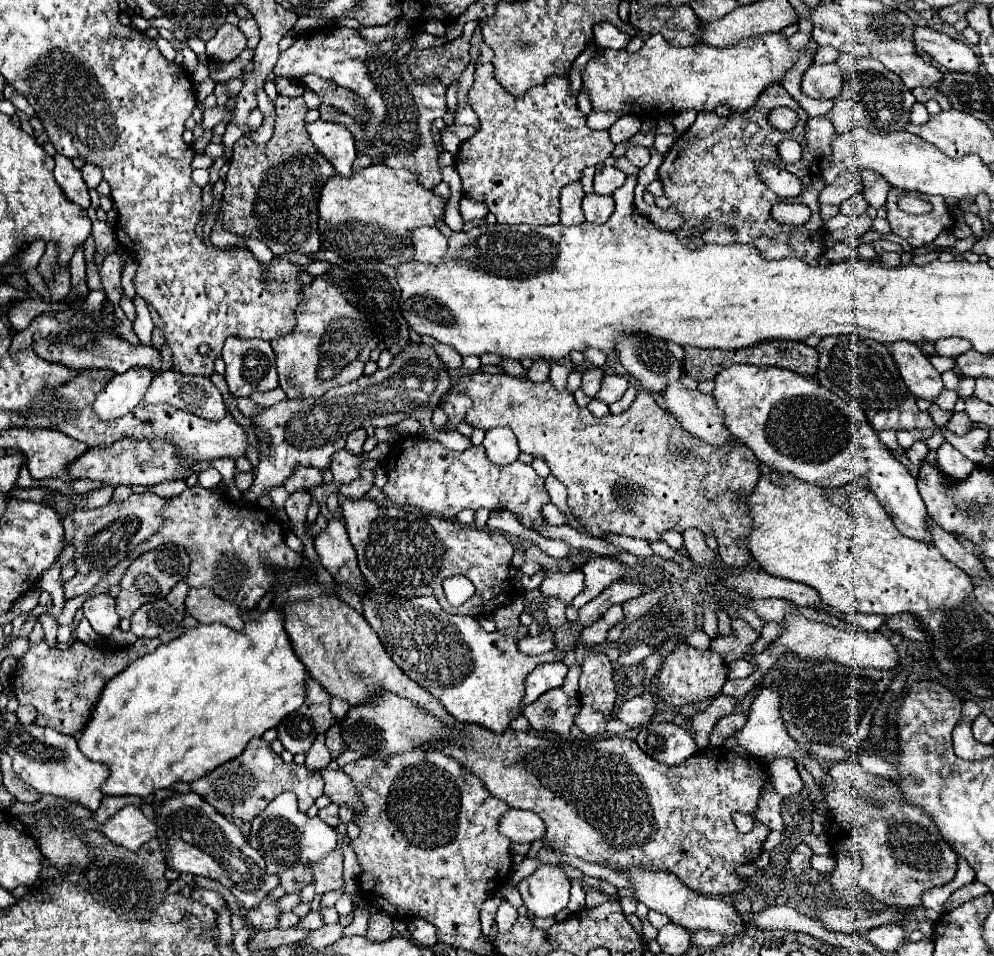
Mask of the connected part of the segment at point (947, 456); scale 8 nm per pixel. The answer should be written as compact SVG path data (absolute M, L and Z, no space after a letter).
M945 442L937 450L937 468L945 478L953 482L963 482L965 476L969 476L975 468L975 464L967 460L959 450L955 450L949 442Z

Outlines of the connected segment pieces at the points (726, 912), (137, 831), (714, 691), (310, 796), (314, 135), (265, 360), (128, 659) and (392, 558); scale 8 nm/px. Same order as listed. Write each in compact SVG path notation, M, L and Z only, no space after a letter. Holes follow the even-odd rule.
M625 870L627 876L633 880L633 890L637 892L639 902L643 902L647 908L657 910L665 916L671 918L671 922L677 922L683 928L689 928L691 932L695 930L709 930L709 932L717 932L721 936L739 936L745 930L745 922L741 920L741 916L737 914L737 910L727 904L721 898L715 896L707 896L707 894L699 894L691 888L687 888L685 884L681 884L673 874L669 872L653 872L653 870Z
M125 806L113 814L105 824L97 828L113 844L119 844L127 850L139 850L149 838L157 836L155 822L145 818L143 812L135 806Z
M681 644L663 662L659 674L659 696L667 704L683 706L683 704L701 704L709 700L709 696L717 696L721 686L725 684L725 662L711 650L697 650L689 644Z
M253 738L241 756L217 766L203 778L191 782L191 790L209 802L225 818L239 818L251 822L267 804L281 792L295 792L299 800L299 810L307 810L323 794L323 778L319 772L311 772L295 762L283 762L279 754L273 752L271 744L263 738Z
M317 120L313 124L305 126L309 132L309 138L313 146L319 150L321 156L329 160L329 164L335 168L341 176L351 176L353 160L357 158L355 142L351 132L337 122L325 122Z
M231 336L225 340L223 346L223 360L225 360L225 380L229 384L229 390L233 396L249 396L255 390L273 390L279 386L277 380L277 368L275 368L275 352L269 342L253 338L245 340L239 336Z
M163 632L157 638L139 638L133 646L117 648L117 650L89 648L79 640L71 644L67 650L57 650L57 648L49 648L47 642L41 640L39 644L31 644L27 654L19 658L17 670L11 678L11 686L21 704L31 704L33 708L37 708L37 720L35 720L37 724L75 736L85 728L89 714L93 712L105 684L113 676L117 676L125 666L129 666L133 660L153 652L157 646L173 638L175 638L173 632Z
M369 498L345 500L341 516L351 544L357 550L359 568L365 580L381 592L397 598L435 596L445 612L473 618L491 616L497 608L517 598L517 588L513 580L509 580L513 546L499 530L463 526L449 518L405 512L395 506L385 508ZM451 576L465 576L475 586L475 594L457 608L445 600L441 588L441 582Z

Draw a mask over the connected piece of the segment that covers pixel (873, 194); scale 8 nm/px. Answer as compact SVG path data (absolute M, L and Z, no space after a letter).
M877 176L877 180L867 186L863 192L865 192L865 198L867 202L873 206L873 208L883 208L885 206L885 200L887 200L887 192L889 192L891 184L887 184L887 180L883 176Z

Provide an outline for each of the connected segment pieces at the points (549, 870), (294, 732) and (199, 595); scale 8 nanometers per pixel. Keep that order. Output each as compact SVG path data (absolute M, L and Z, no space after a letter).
M541 864L531 876L523 878L517 884L517 890L521 892L521 898L529 912L541 918L555 916L567 908L569 888L571 880L567 874L559 866L551 864Z
M309 678L305 704L277 726L279 740L283 742L285 750L289 750L291 754L307 752L313 740L319 734L325 734L335 724L329 702L331 696L325 692L325 688L317 680Z
M191 588L185 598L185 608L199 624L219 622L233 630L243 628L241 608L237 608L237 604L233 602L221 600L207 588Z

